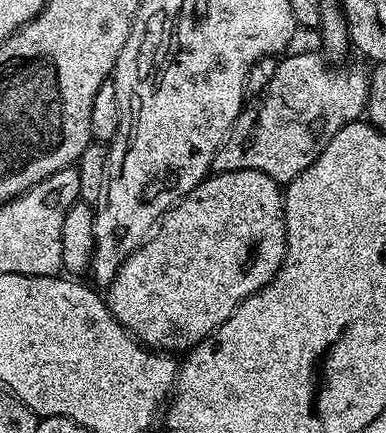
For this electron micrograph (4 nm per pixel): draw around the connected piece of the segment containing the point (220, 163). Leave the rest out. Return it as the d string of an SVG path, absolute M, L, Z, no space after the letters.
M323 53L292 54L281 57L268 86L263 87L260 102L249 105L240 111L232 131L224 139L224 145L214 156L212 170L217 174L235 170L257 170L270 176L275 182L293 182L306 168L322 156L326 144L347 122L357 121L368 109L369 75L360 70L339 70L338 65L326 60Z

